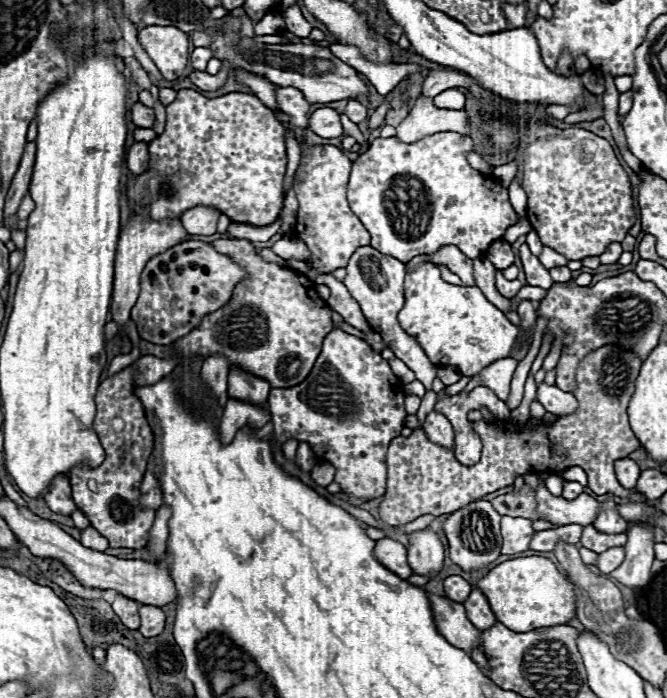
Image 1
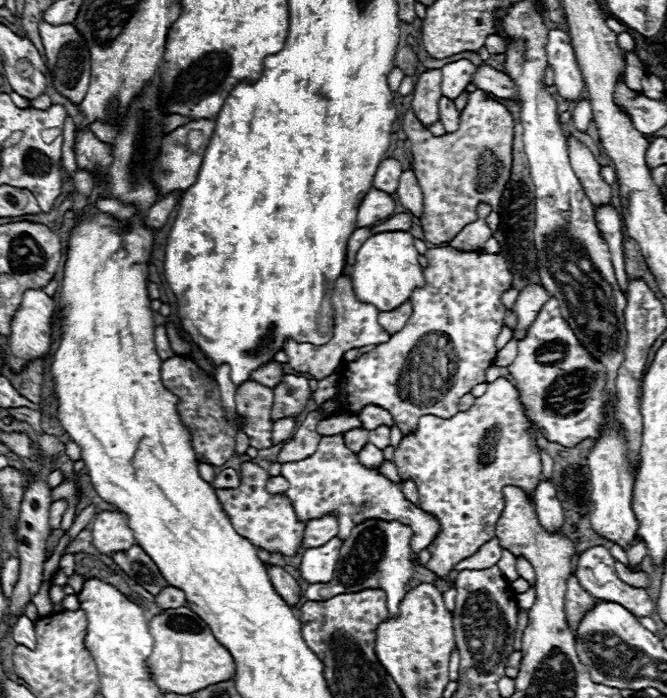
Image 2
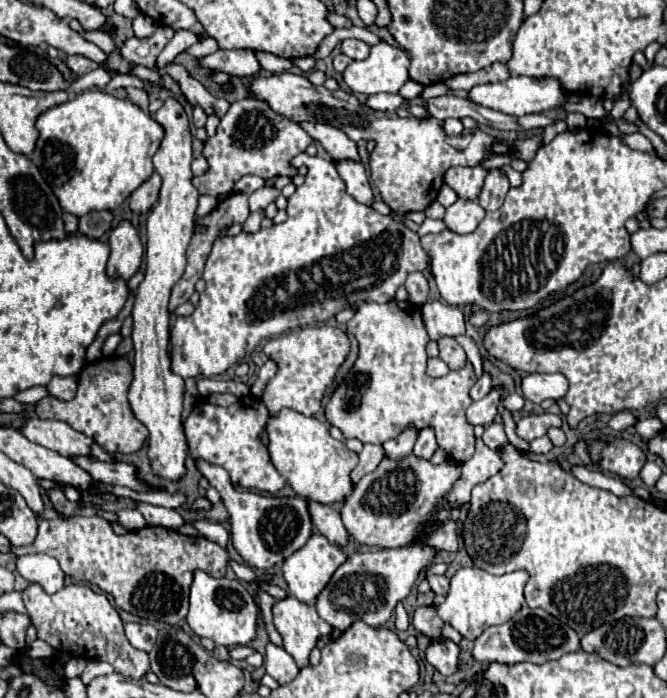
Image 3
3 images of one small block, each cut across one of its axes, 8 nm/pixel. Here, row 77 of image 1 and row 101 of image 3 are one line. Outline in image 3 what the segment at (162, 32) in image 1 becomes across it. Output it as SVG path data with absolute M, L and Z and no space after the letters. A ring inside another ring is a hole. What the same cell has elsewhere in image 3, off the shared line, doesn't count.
M168 96L162 108L154 114L156 122L164 128L166 136L154 154L152 162L162 178L162 190L156 206L150 210L148 218L148 244L146 244L146 274L144 282L138 286L136 302L132 308L132 340L134 340L134 380L130 384L130 406L134 416L148 428L148 458L152 470L168 480L178 480L184 476L184 458L188 454L184 428L180 422L184 380L170 370L168 346L168 300L172 286L184 272L186 248L194 234L198 190L192 186L192 132L184 106Z

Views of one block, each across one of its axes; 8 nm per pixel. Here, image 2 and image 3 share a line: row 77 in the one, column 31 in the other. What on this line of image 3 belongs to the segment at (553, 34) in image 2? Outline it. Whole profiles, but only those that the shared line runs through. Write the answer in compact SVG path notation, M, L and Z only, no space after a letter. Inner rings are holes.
M48 554L18 556L16 572L28 582L40 584L48 594L54 594L64 586L64 572L60 570L58 560Z

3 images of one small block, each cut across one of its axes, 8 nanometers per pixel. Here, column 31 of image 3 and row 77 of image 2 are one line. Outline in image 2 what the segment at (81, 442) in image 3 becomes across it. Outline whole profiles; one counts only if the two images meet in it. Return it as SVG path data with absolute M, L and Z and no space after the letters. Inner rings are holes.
M428 70L418 76L412 92L412 112L424 128L438 122L438 100L440 100L440 70Z

